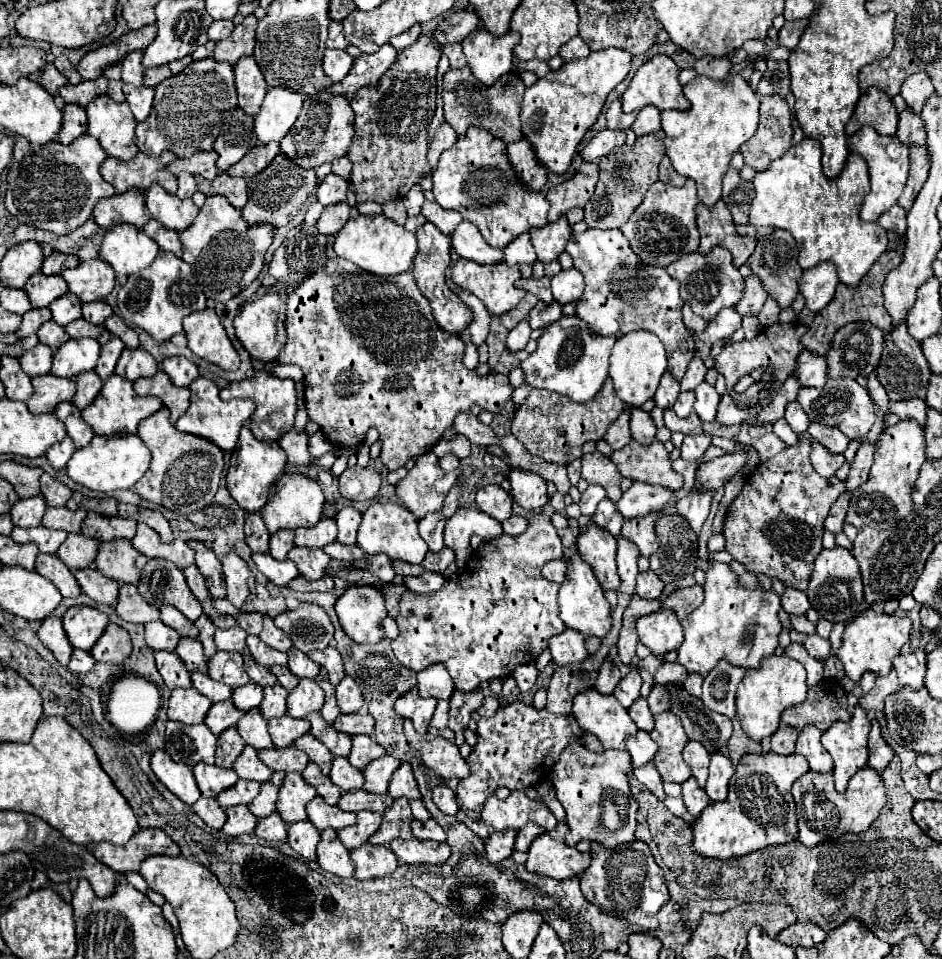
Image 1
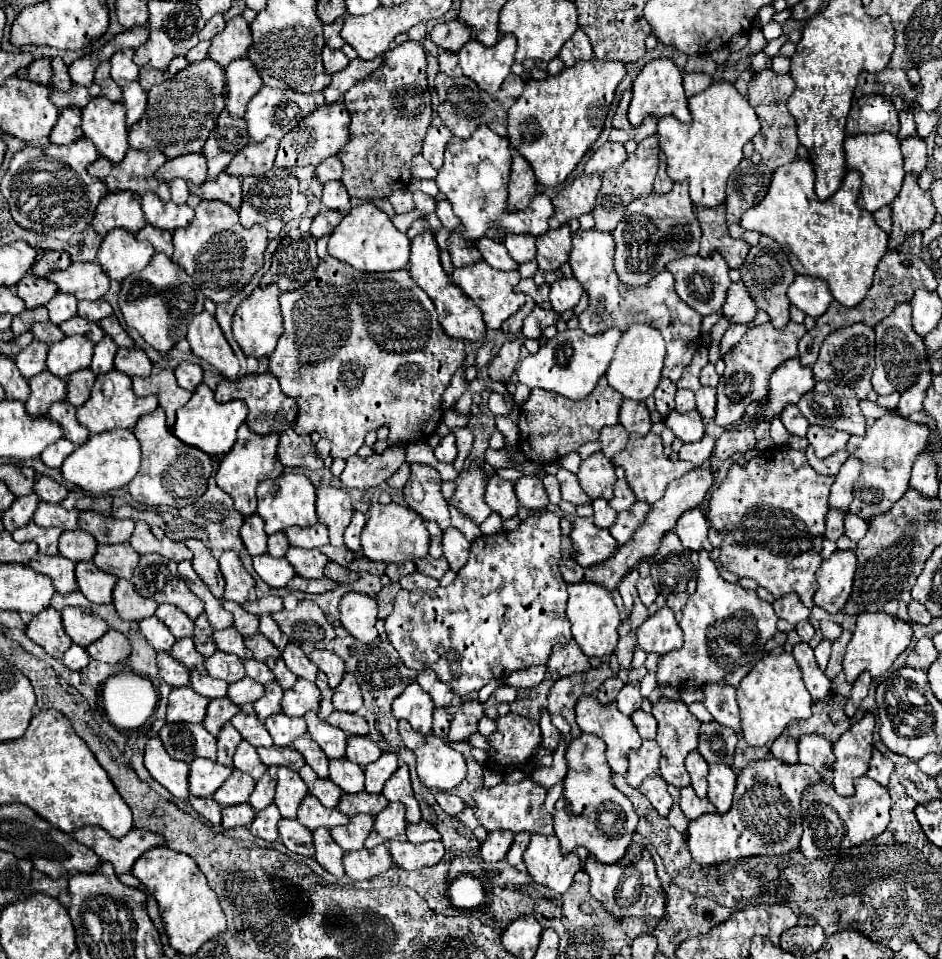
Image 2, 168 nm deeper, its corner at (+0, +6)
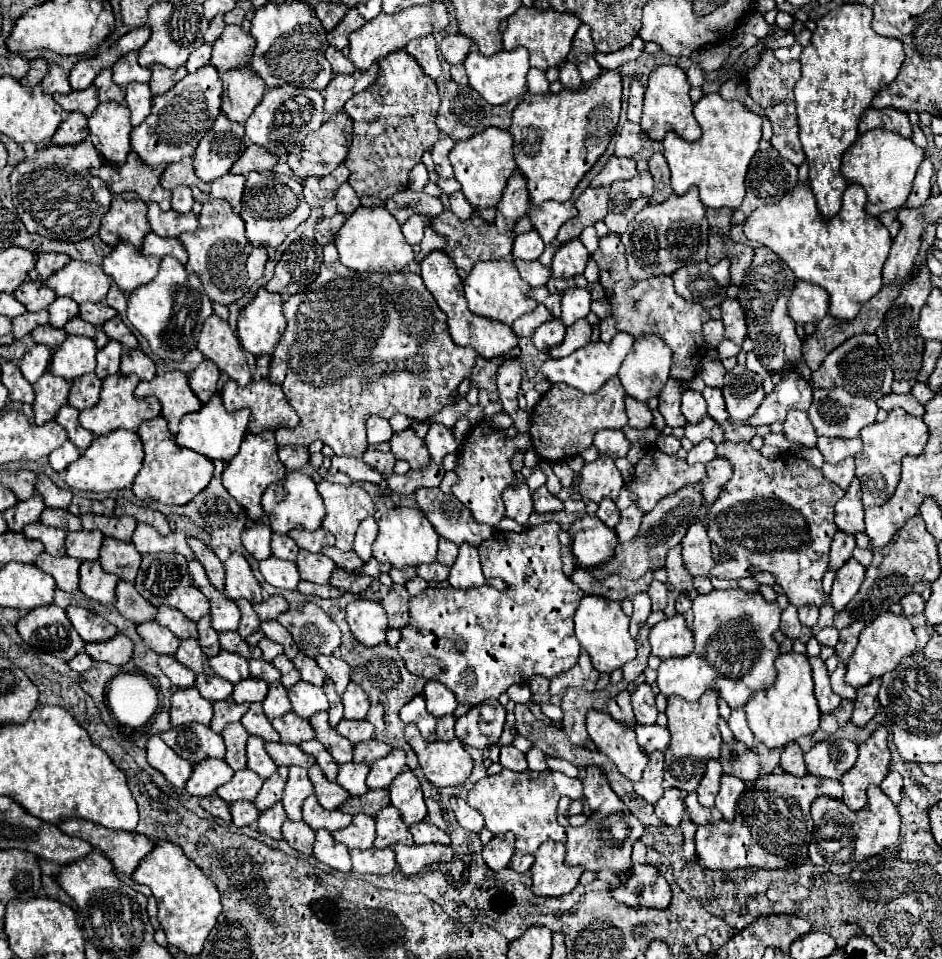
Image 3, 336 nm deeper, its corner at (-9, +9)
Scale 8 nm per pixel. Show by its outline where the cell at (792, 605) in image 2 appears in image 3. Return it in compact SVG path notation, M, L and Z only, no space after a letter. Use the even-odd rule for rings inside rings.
M788 604L788 606L782 610L780 630L782 630L786 636L790 636L790 638L796 640L798 634L800 634L800 628L802 628L802 624L800 624L800 620L798 620L798 608L792 606L792 604Z

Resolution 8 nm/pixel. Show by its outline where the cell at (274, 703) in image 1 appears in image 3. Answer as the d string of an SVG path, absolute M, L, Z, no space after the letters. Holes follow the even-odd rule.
M272 682L270 684L270 690L268 690L268 696L264 700L264 712L270 720L290 712L292 706L290 706L290 700L288 700L288 692L286 688L282 686L282 682Z

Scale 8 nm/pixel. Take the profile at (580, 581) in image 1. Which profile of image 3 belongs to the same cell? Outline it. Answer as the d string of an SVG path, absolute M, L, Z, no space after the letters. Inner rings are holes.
M586 594L580 600L574 620L576 620L576 638L580 640L582 648L590 654L594 668L598 672L610 674L612 670L622 668L626 662L636 658L636 642L628 630L630 618L622 612L622 608L608 608L608 606L610 606L610 602L606 598Z

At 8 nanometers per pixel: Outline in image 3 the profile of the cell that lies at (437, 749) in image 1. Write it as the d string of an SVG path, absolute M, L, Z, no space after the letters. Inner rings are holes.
M414 724L406 726L404 736L416 750L424 776L434 786L456 786L466 782L472 772L472 758L458 738L452 738L450 742L426 742Z

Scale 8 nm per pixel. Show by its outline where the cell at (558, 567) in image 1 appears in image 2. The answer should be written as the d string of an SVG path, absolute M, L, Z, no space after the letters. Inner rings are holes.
M699 467L699 469L695 469L693 473L687 473L687 475L681 477L681 479L671 481L669 487L667 487L667 491L665 491L665 495L663 495L657 503L651 505L651 509L649 509L645 521L639 525L639 529L633 533L633 537L631 537L625 545L621 545L613 557L609 557L609 559L603 561L603 563L591 565L591 567L581 567L581 565L577 565L577 561L573 561L573 559L561 559L559 565L561 565L561 575L563 575L565 583L597 583L597 585L605 587L607 591L615 591L615 589L619 587L621 579L623 579L631 569L635 569L643 559L651 559L651 557L657 555L659 543L661 543L663 535L669 533L669 531L675 527L677 519L679 519L685 511L695 509L695 507L699 507L699 505L703 503L705 493L707 493L707 489L711 487L711 483L713 483L713 473L711 473L709 467Z

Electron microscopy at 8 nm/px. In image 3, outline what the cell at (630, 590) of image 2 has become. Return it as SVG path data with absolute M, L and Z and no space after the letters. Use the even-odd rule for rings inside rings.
M648 592L634 594L632 604L634 604L634 612L632 612L632 622L630 622L630 634L636 636L638 628L644 626L648 616L650 616L650 596L648 596Z

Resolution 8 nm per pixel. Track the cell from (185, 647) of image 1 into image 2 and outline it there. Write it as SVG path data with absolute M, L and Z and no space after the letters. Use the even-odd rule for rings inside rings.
M179 639L171 649L171 657L177 659L181 665L185 665L189 671L197 669L199 673L205 673L203 657L197 653L193 639Z

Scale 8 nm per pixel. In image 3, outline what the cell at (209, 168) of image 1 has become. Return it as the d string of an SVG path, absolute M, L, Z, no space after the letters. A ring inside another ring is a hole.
M186 156L182 158L180 162L176 164L170 164L164 174L162 174L162 186L166 190L174 190L176 186L184 184L184 186L198 186L200 190L208 192L210 190L210 184L208 182L202 182L196 174L194 174L194 158L192 156Z

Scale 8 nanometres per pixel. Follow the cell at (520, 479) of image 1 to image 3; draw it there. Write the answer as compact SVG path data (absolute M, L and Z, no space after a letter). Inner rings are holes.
M540 486L538 490L534 490L532 500L534 500L534 510L536 512L558 512L558 510L564 508L562 500L558 500L558 496L550 494L546 486Z

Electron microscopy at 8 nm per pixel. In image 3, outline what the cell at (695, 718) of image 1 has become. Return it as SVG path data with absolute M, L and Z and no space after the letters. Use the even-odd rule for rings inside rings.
M736 738L734 742L722 742L720 762L722 762L724 774L732 774L744 782L754 782L760 776L758 754L742 746Z

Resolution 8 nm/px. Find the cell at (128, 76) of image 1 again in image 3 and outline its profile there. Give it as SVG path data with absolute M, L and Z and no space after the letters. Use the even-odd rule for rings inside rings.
M130 52L126 56L122 56L114 68L114 82L118 86L128 86L130 82L148 82L150 80L150 68L142 68L138 64L138 58L136 58L136 52Z

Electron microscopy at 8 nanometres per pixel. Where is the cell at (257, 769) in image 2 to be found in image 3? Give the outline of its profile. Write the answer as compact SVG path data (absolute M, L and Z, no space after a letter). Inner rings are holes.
M250 736L248 738L248 768L254 770L262 780L270 778L276 772L276 764L272 762L272 758L266 754L264 750L264 740L258 736Z

